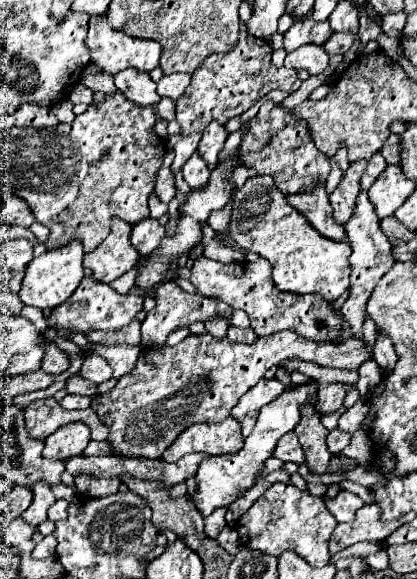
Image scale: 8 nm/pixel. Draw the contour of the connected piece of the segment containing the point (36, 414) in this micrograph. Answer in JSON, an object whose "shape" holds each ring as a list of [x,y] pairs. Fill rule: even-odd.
{"shape":[[[54,398],[32,402],[26,410],[26,428],[30,436],[36,436],[40,440],[46,440],[52,432],[56,432],[60,426],[68,422],[84,422],[92,430],[92,440],[106,440],[108,438],[108,426],[100,422],[98,414],[88,410],[64,410]]]}

